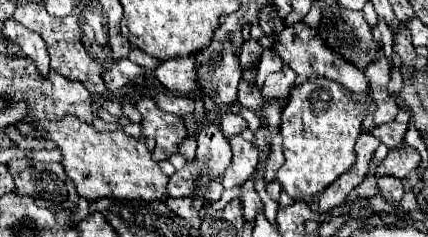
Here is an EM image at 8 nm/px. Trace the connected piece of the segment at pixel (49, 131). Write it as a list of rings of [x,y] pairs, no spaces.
[[[66,115],[58,121],[20,121],[16,127],[26,137],[52,139],[58,145],[62,151],[62,167],[68,179],[76,185],[78,195],[88,201],[102,197],[156,201],[166,197],[168,177],[152,161],[152,147],[146,139],[128,137],[124,131],[98,131],[74,115]]]

